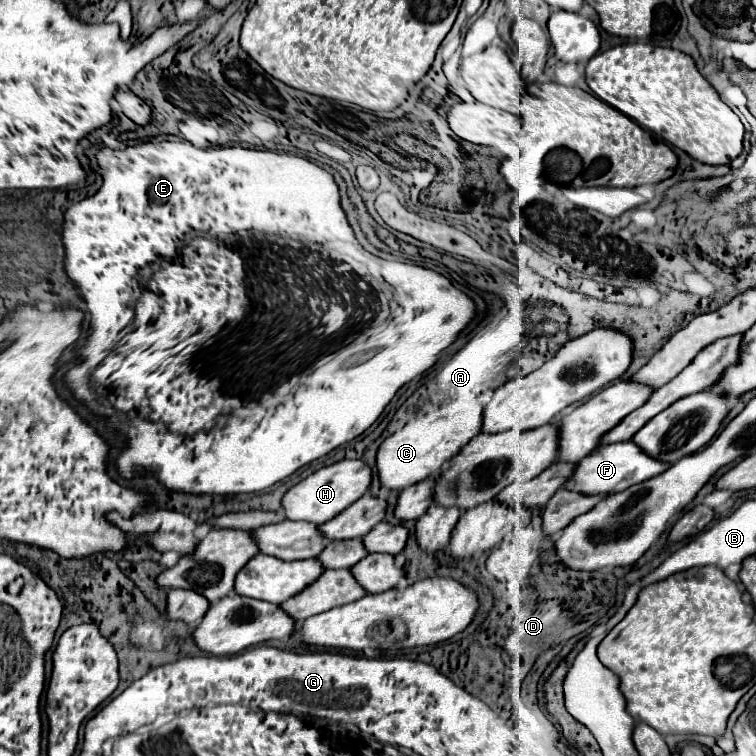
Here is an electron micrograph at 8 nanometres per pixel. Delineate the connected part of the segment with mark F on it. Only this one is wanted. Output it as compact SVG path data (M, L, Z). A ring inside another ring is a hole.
M627 440L623 444L607 444L607 446L597 446L591 454L587 454L575 474L571 476L571 480L563 486L563 488L569 488L569 490L577 490L577 492L583 492L583 494L601 494L601 492L621 492L633 484L639 484L643 480L649 480L649 478L655 478L659 476L661 472L665 472L671 464L667 462L661 462L661 460L655 460L651 456L647 456L641 448L637 448L635 442Z

